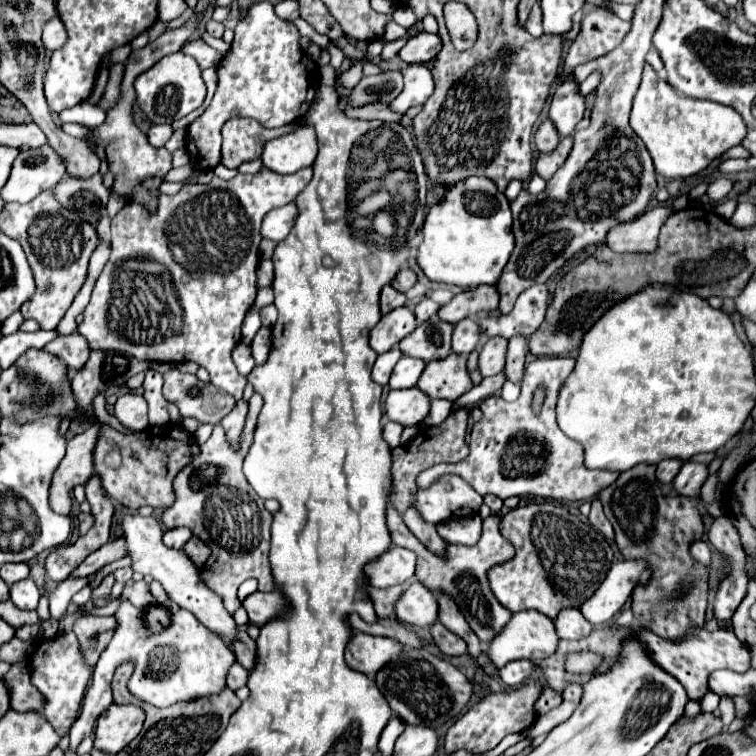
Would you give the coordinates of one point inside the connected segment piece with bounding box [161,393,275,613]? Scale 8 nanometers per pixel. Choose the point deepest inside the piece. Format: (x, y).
(214, 500)

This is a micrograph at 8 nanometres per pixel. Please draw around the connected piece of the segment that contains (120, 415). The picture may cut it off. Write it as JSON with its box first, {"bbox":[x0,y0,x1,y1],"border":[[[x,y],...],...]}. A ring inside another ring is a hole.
{"bbox":[115,393,147,431],"border":[[[127,393],[115,403],[115,417],[131,431],[143,431],[147,423],[147,403],[137,393]]]}

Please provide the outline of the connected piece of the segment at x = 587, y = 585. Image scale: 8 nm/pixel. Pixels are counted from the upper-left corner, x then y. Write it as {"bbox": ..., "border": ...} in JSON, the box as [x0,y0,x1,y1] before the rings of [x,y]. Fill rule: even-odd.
{"bbox":[487,503,611,619],"border":[[[527,503],[501,517],[501,533],[515,547],[513,559],[493,565],[487,579],[497,601],[511,613],[535,609],[549,619],[565,607],[581,607],[605,579],[611,567],[611,547],[605,537],[555,503]]]}

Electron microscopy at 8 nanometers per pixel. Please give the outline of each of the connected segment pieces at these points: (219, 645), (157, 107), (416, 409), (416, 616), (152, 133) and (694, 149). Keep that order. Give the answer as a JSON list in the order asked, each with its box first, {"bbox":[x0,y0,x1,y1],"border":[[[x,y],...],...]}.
[{"bbox":[69,599,235,751],"border":[[[121,599],[119,609],[113,615],[117,619],[117,627],[113,633],[111,643],[101,653],[97,667],[91,677],[91,685],[83,697],[81,715],[73,723],[69,735],[71,735],[71,749],[75,751],[83,737],[91,735],[93,725],[97,721],[97,715],[103,713],[113,701],[111,701],[111,679],[117,665],[121,665],[125,659],[135,661],[135,671],[127,683],[127,689],[139,697],[141,701],[155,705],[155,707],[169,707],[179,701],[199,699],[205,695],[219,693],[225,687],[225,675],[227,669],[235,663],[235,655],[231,647],[215,633],[211,633],[191,611],[179,609],[173,615],[173,623],[169,631],[163,631],[161,635],[147,635],[147,629],[143,625],[143,611],[137,609],[127,599]]]},{"bbox":[135,51,205,123],"border":[[[177,51],[157,61],[151,69],[143,71],[143,75],[135,79],[135,93],[137,105],[153,123],[173,123],[201,107],[205,99],[205,83],[201,79],[201,69],[197,61]]]},{"bbox":[385,387,431,425],"border":[[[417,387],[389,391],[385,399],[385,415],[399,425],[417,425],[429,413],[431,399]]]},{"bbox":[395,581,437,627],"border":[[[415,581],[403,591],[399,601],[395,603],[395,615],[403,623],[429,627],[437,621],[437,599],[425,585]]]},{"bbox":[147,125,173,147],"border":[[[151,125],[149,133],[147,133],[147,139],[153,147],[163,147],[169,141],[171,133],[173,133],[171,125]]]},{"bbox":[631,63,747,179],"border":[[[645,63],[639,91],[633,99],[631,127],[649,149],[657,175],[665,179],[687,179],[709,167],[725,151],[745,139],[747,127],[739,113],[715,101],[689,99],[671,89],[671,85]]]}]

